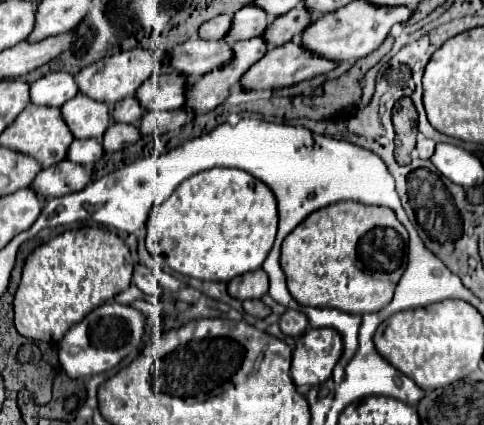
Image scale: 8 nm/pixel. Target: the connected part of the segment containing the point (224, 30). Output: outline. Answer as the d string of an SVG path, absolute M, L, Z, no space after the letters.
M216 16L216 18L212 18L200 26L198 36L202 40L222 40L228 34L230 22L232 22L230 16Z

